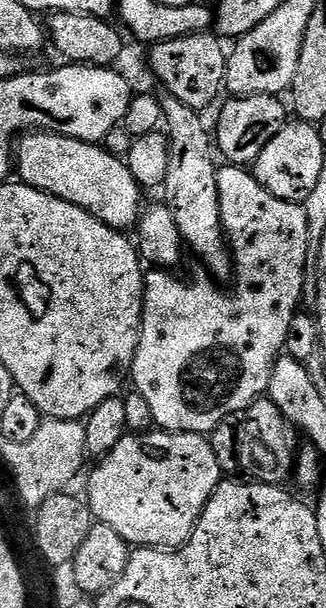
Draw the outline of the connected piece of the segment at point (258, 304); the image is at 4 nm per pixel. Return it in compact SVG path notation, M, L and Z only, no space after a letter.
M228 163L217 168L216 178L218 179L218 199L222 211L222 223L234 262L232 293L227 293L224 290L227 288L221 287L212 279L203 281L200 277L192 277L189 281L183 281L182 278L175 277L177 274L172 271L148 271L144 275L142 323L140 324L140 338L134 355L130 381L131 384L136 384L133 385L135 392L140 393L142 399L146 399L146 403L150 403L150 412L154 415L156 425L161 430L170 433L211 434L212 430L218 427L218 423L222 423L227 417L243 414L244 410L249 409L254 402L261 400L267 394L270 371L274 371L274 363L285 352L291 320L294 319L301 308L300 296L304 293L304 276L307 274L309 276L310 273L310 269L306 265L308 235L306 211L303 204L295 201L283 201L274 195L270 195L270 191L266 191L266 187L262 187L262 183L258 183L256 176L249 172L247 168L238 165Z

